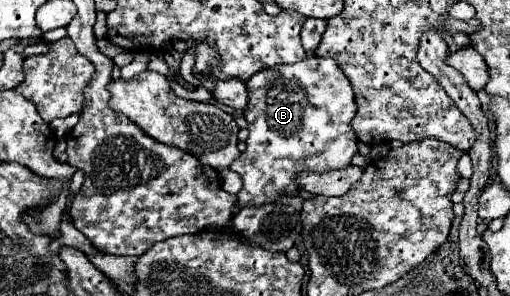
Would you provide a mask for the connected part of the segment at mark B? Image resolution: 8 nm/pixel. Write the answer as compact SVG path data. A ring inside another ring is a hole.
M311 55L301 63L265 67L263 71L259 71L259 75L253 75L245 85L249 93L249 105L245 107L245 119L249 123L247 149L229 167L243 179L243 189L237 195L239 207L259 207L273 203L281 197L297 197L301 191L297 177L303 171L327 173L351 165L351 159L359 153L357 135L355 131L351 131L351 119L355 117L357 107L351 83L333 59Z

